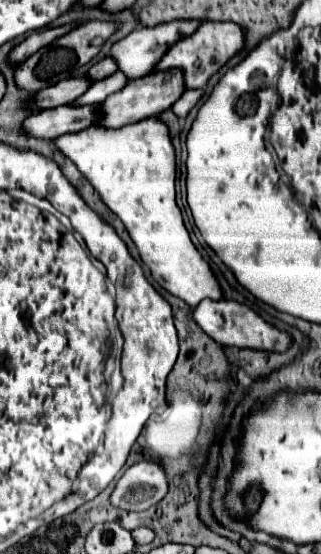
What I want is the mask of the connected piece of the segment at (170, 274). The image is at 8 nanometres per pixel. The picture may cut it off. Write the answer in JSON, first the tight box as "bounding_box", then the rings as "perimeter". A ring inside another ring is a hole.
{"bounding_box":[53,118,221,306],"perimeter":[[[145,118],[141,122],[105,130],[101,126],[89,126],[75,134],[65,134],[53,140],[53,146],[71,160],[79,172],[89,180],[93,190],[101,196],[107,208],[121,218],[131,240],[135,242],[143,264],[151,270],[153,280],[165,288],[169,294],[181,298],[189,306],[197,306],[201,300],[221,300],[221,288],[209,268],[209,264],[201,258],[197,248],[193,246],[187,228],[183,226],[181,210],[175,204],[175,152],[169,140],[169,130],[157,118]]]}

